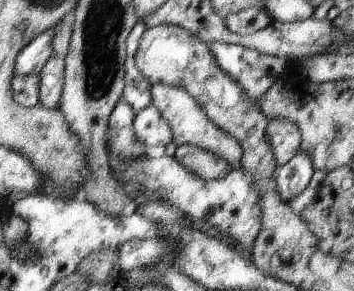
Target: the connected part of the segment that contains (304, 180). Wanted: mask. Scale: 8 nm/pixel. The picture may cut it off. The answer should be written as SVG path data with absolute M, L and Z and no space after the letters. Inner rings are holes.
M300 150L288 163L279 165L275 179L280 198L287 202L300 194L314 174L313 160L308 151Z

